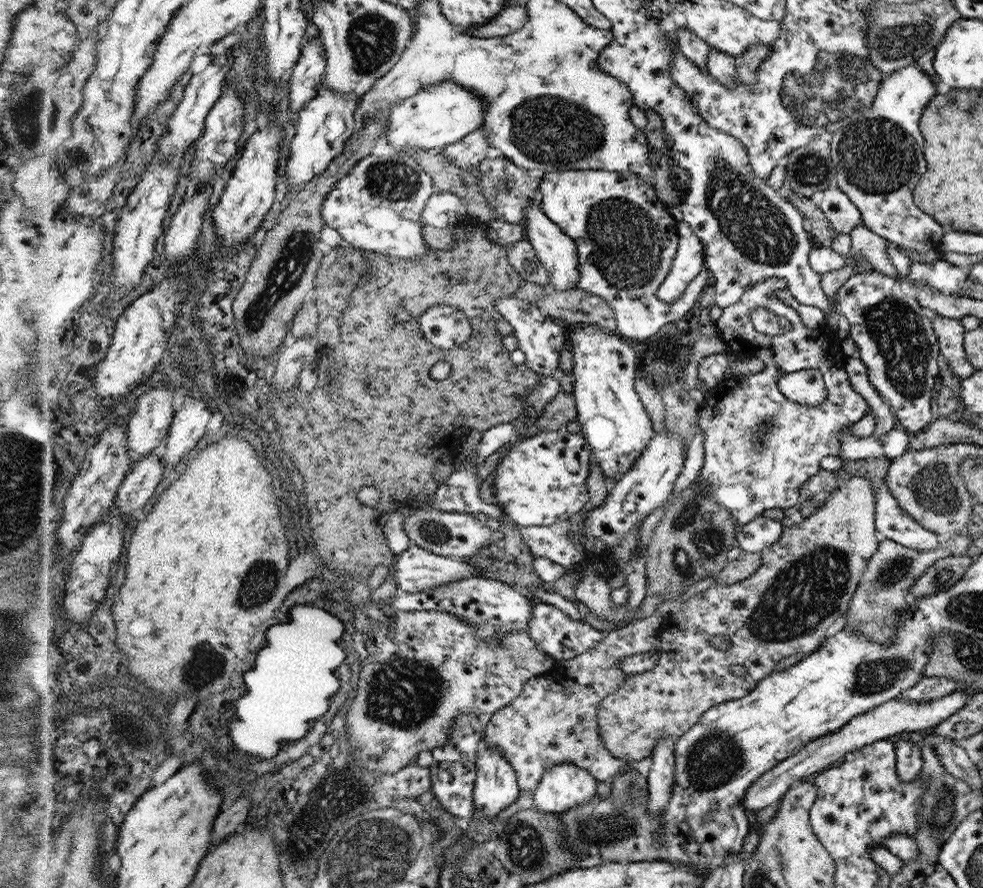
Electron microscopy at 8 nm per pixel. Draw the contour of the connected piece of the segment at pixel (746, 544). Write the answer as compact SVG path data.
M760 516L738 531L734 546L740 547L743 551L760 553L781 540L782 533L781 521Z

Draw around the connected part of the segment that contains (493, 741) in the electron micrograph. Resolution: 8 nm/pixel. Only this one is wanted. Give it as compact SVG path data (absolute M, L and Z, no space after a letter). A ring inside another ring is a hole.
M654 614L635 623L611 630L605 638L596 644L595 648L570 660L559 662L557 670L553 672L546 672L543 676L526 681L520 696L492 715L484 731L485 743L500 748L506 761L514 767L518 787L522 792L533 793L541 783L543 774L550 771L554 765L562 765L562 763L578 766L578 768L590 772L597 782L606 784L611 784L618 774L629 769L630 762L626 762L606 750L607 746L603 741L602 734L599 733L597 710L603 698L614 693L627 680L627 674L619 669L620 663L627 656L660 648L661 638L658 631L662 629L662 624L662 617L659 614Z

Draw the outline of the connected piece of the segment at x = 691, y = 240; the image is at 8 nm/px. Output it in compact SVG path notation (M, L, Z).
M679 222L678 228L679 243L672 261L672 270L656 292L656 297L668 305L678 301L684 295L686 287L705 267L702 241L687 222Z

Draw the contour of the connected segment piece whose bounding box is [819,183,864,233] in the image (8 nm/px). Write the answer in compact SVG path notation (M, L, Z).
M835 184L823 190L824 197L819 205L831 227L840 233L849 233L863 224L862 214L847 194Z

